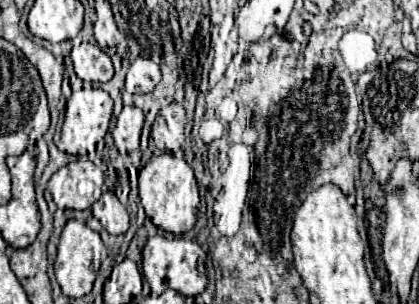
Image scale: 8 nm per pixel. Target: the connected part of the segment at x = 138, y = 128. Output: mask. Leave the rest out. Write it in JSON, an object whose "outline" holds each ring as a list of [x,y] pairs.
{"outline":[[[126,106],[112,131],[114,146],[120,154],[130,154],[140,146],[140,136],[144,124],[144,114],[136,106]]]}

